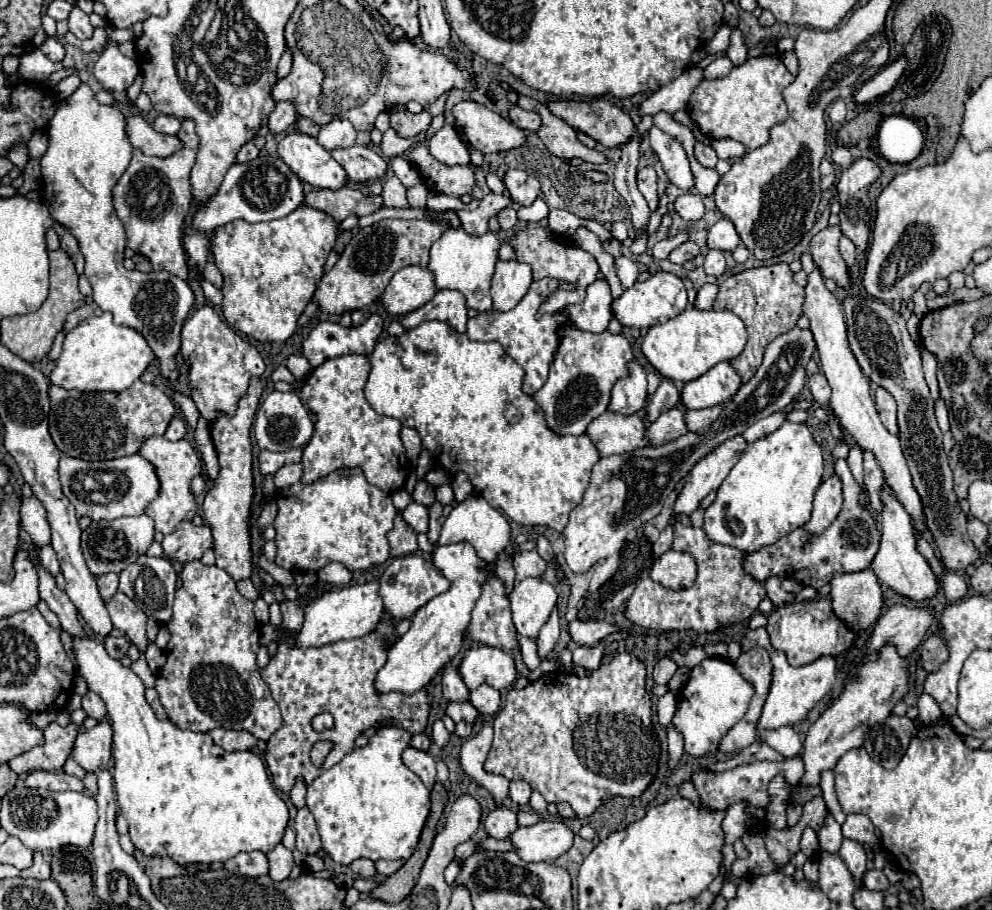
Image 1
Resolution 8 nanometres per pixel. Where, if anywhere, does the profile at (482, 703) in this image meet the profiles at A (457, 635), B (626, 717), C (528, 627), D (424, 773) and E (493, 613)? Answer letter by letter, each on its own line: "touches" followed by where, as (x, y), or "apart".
A: apart
B: touches (499, 708)
C: apart
D: apart
E: apart

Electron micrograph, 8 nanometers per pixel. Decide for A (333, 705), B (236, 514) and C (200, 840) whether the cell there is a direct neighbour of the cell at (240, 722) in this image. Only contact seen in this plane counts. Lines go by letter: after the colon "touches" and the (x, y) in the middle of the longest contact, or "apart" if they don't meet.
A: touches (274, 701)
B: touches (227, 572)
C: touches (186, 729)

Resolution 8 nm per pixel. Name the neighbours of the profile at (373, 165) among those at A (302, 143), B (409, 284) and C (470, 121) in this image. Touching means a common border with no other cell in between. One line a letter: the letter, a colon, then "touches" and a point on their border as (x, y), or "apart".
A: touches (339, 164)
B: apart
C: apart

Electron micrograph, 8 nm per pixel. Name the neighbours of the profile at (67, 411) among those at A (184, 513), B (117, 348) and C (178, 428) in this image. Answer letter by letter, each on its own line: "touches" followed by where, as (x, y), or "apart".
A: touches (147, 439)
B: touches (94, 391)
C: touches (169, 423)

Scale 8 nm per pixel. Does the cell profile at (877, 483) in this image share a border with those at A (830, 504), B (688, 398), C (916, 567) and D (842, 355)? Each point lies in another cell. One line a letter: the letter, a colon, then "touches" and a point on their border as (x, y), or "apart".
A: apart
B: apart
C: touches (882, 499)
D: touches (878, 464)

